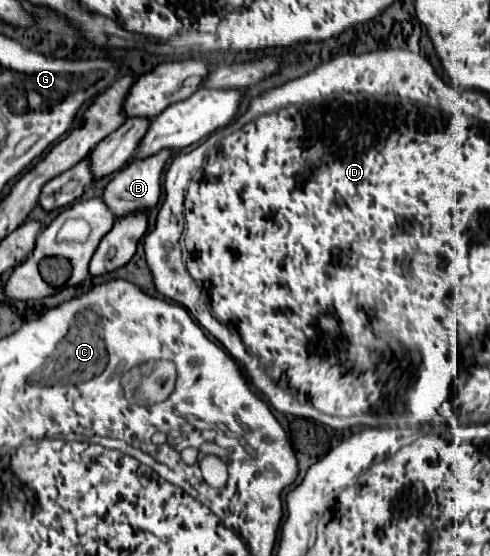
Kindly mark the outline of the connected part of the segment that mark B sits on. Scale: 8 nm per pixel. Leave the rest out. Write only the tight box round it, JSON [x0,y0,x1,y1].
[102,149,174,217]

